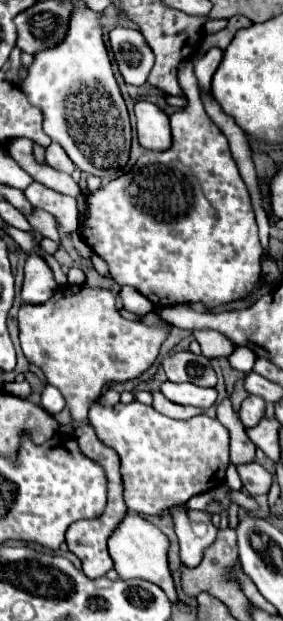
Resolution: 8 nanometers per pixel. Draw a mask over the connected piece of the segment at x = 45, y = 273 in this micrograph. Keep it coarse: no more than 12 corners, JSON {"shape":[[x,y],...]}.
{"shape":[[28,254],[22,300],[46,302],[56,290],[44,256]]}

